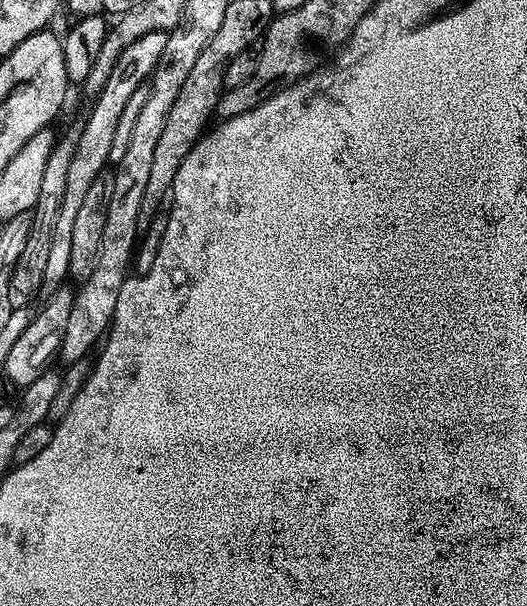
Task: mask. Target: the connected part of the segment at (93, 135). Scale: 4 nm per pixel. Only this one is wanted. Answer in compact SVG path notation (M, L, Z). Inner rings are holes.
M150 32L130 46L121 50L121 58L117 58L113 70L109 74L105 86L101 86L98 96L94 97L91 113L86 113L81 140L73 152L73 160L69 163L66 175L65 194L61 200L60 212L56 218L56 228L53 230L52 246L49 259L46 260L42 291L50 294L68 279L69 242L73 242L73 221L77 219L77 209L85 202L85 194L89 194L89 186L94 180L104 175L103 167L109 164L109 146L113 146L113 137L117 131L117 122L133 95L133 90L144 87L151 79L161 54L165 54L166 32Z

